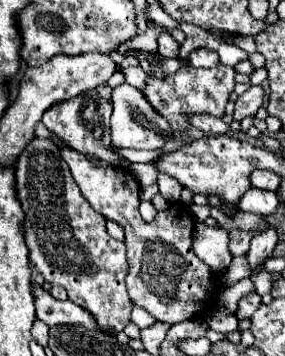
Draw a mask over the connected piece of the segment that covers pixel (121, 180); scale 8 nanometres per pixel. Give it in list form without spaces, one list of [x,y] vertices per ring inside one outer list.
[[[61,149],[61,157],[69,165],[71,175],[73,175],[75,183],[79,185],[79,189],[81,189],[83,197],[87,199],[87,203],[97,213],[101,213],[105,219],[117,221],[123,227],[123,231],[125,231],[127,261],[129,261],[127,289],[129,289],[129,295],[131,295],[133,303],[139,305],[139,307],[143,307],[157,321],[165,321],[169,325],[179,323],[183,319],[193,319],[197,315],[203,315],[203,313],[211,311],[215,307],[215,297],[219,293],[219,283],[217,283],[217,279],[213,279],[211,269],[197,259],[197,255],[195,255],[195,251],[191,247],[191,241],[193,241],[191,239],[193,219],[191,219],[189,211],[183,205],[175,203],[167,211],[159,211],[157,213],[157,219],[145,223],[141,219],[141,215],[139,215],[137,203],[133,203],[135,197],[127,197],[127,173],[129,173],[127,169],[123,169],[123,167],[107,167],[105,171],[103,169],[97,169],[93,163],[89,163],[85,159],[85,155],[81,155],[79,151],[73,151],[73,149]]]

